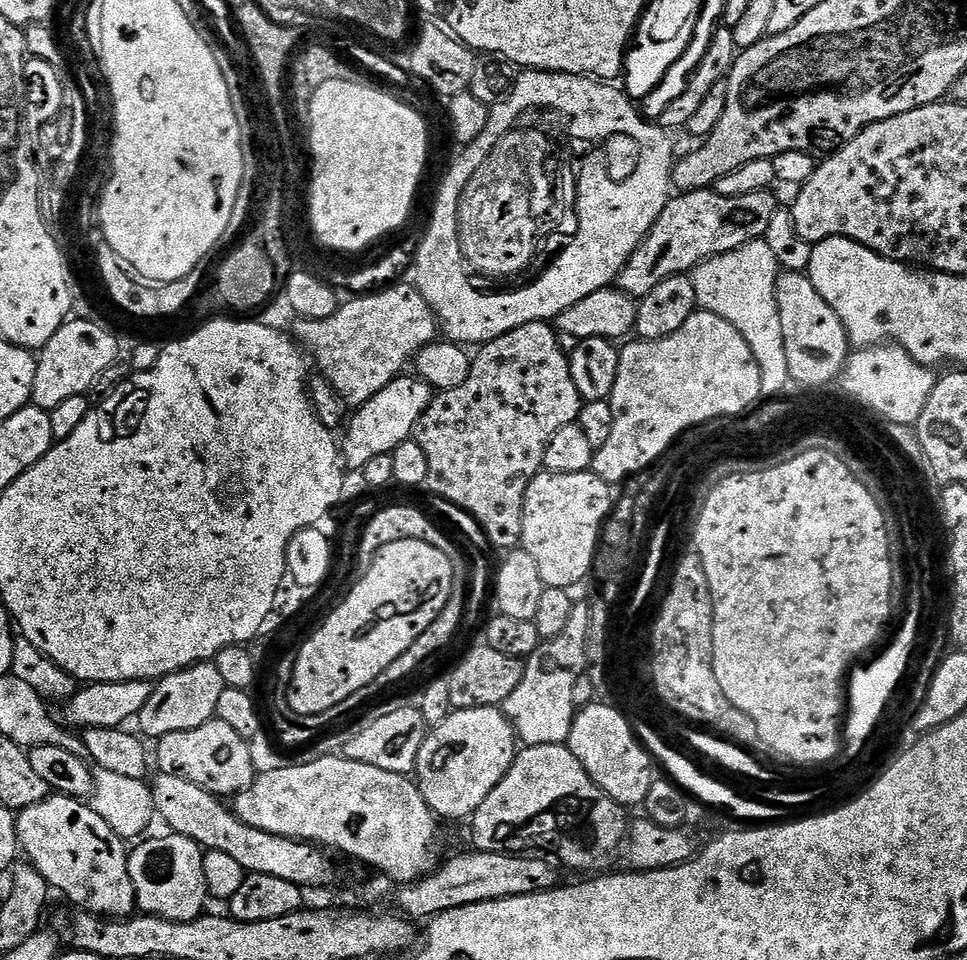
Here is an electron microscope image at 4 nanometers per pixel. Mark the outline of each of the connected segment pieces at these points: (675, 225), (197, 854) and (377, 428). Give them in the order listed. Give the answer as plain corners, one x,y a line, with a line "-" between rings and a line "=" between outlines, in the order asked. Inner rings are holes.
705,190
673,195
638,250
629,260
623,261
624,269
618,281
620,291
633,298
642,298
666,278
691,273
713,256
762,240
766,230
770,230
770,222
774,222
778,207
774,193
769,190
730,198
714,190
=
167,835
156,836
153,840
141,839
128,853
128,869
134,882
137,909
143,915
163,920
197,920
205,915
204,903
210,900
206,890
206,873
202,870
205,849
185,836
=
408,375
397,376
390,382
390,386
374,394
370,402
359,405
347,421
346,431
343,433
344,440
342,436
342,459
349,469
363,470
366,462
370,462
370,458
378,458
378,454
393,452
402,441
415,433
416,423
430,406
434,390
425,380
421,380
419,375

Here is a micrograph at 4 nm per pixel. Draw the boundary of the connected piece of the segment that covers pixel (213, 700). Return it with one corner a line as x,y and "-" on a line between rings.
212,662
195,664
189,668
183,668
180,672
165,676
153,687
150,702
146,702
146,706
142,706
138,717
141,728
139,731
149,741
152,739
152,742
158,742
166,734
194,730
198,726
210,722
216,716
218,698
222,698
224,688
222,674
218,674
216,665

